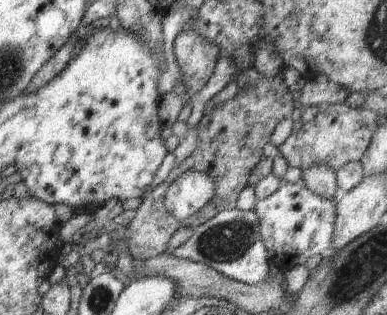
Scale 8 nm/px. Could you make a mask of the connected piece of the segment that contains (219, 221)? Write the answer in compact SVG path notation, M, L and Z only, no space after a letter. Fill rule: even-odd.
M233 208L220 211L209 221L194 228L191 237L175 248L172 254L207 265L230 280L245 284L263 283L269 279L269 253L262 241L259 218L253 210Z

